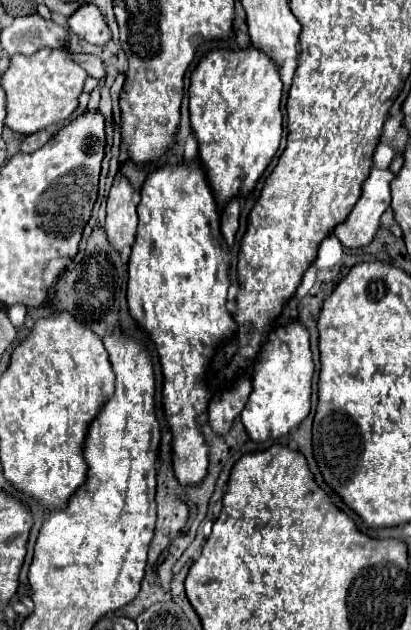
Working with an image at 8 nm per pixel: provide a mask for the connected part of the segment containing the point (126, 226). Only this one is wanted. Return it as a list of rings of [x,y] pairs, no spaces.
[[[116,175],[116,181],[112,183],[110,195],[108,195],[108,215],[106,215],[106,235],[108,241],[120,251],[126,253],[136,235],[138,215],[136,215],[136,203],[134,203],[134,189],[130,181],[124,175]]]

